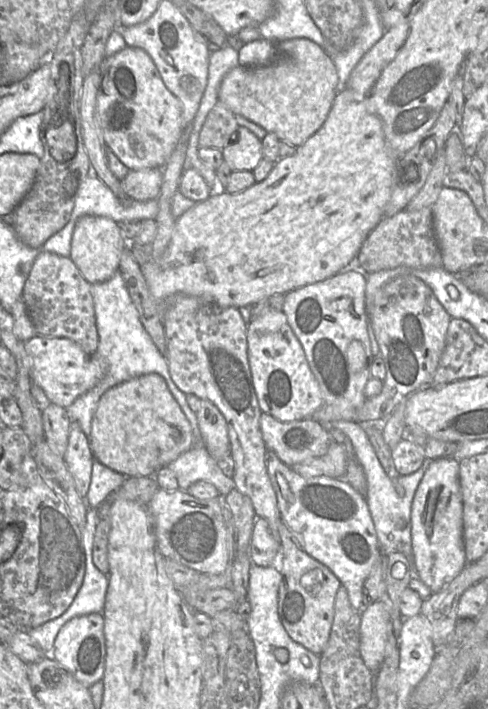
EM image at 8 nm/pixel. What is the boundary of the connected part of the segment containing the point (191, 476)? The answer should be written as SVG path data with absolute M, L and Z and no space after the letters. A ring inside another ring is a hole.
M172 379L165 380L168 388L177 397L181 410L189 418L195 436L195 445L170 462L168 468L175 474L181 490L185 491L193 483L204 480L212 483L220 495L225 496L235 488L232 478L225 475L208 453L199 430L196 413L187 404L186 394L174 384Z

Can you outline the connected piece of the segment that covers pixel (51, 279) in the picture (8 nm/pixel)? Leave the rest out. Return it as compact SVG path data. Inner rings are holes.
M41 252L33 263L21 299L38 335L68 338L77 343L85 352L96 353L98 333L91 284L85 280L69 257Z

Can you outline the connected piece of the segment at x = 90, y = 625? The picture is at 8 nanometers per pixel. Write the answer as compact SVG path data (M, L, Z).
M91 613L74 617L65 623L55 639L52 657L88 688L102 680L106 660L103 615Z

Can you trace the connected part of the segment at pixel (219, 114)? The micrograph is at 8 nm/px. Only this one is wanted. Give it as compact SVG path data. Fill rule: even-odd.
M221 102L209 111L199 134L200 148L224 149L231 143L239 124L235 114Z

